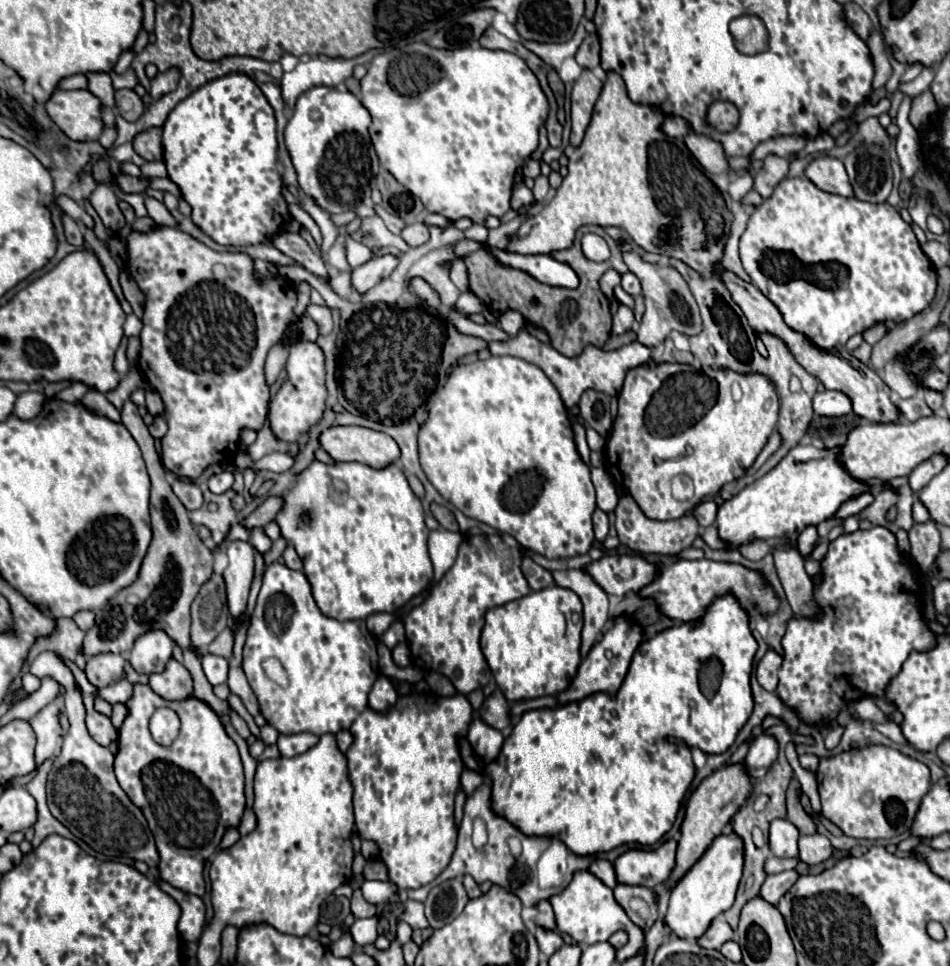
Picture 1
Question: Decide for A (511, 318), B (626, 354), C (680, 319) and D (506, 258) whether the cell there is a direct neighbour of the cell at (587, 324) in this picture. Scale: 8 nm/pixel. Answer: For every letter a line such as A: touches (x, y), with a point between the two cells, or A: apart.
A: touches (519, 312)
B: touches (574, 356)
C: touches (623, 261)
D: touches (529, 274)

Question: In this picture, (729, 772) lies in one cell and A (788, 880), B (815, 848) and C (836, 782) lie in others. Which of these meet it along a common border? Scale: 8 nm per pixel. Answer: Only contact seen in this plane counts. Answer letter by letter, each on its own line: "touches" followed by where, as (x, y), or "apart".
A: apart
B: apart
C: apart

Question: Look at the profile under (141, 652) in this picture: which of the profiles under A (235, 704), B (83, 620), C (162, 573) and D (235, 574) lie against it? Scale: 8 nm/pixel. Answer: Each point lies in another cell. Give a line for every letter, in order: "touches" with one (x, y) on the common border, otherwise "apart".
A: apart
B: apart
C: touches (152, 630)
D: apart

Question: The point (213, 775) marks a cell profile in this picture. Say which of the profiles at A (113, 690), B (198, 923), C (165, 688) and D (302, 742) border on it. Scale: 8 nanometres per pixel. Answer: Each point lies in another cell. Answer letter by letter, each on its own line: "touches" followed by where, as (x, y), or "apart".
A: touches (131, 695)
B: touches (179, 888)
C: touches (166, 698)
D: apart

